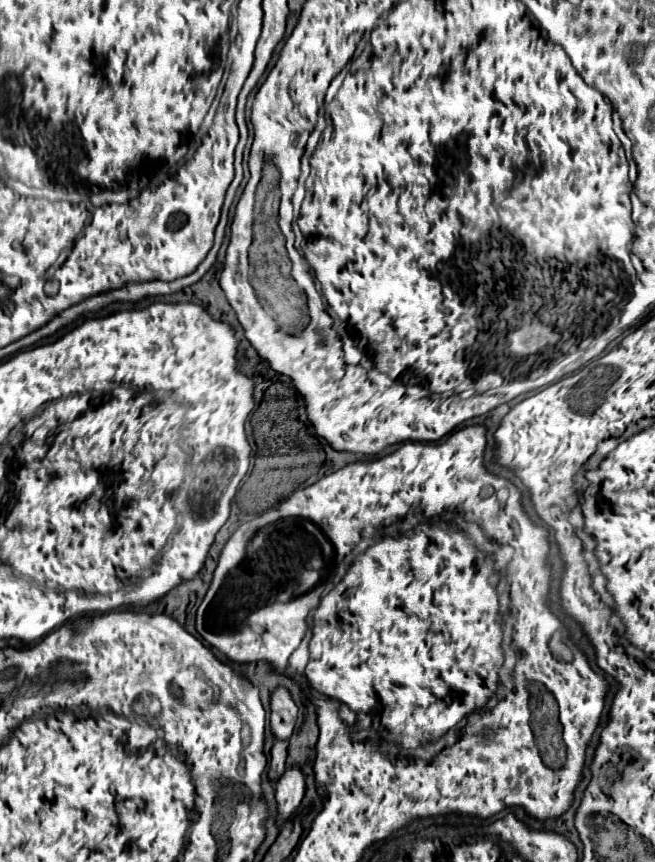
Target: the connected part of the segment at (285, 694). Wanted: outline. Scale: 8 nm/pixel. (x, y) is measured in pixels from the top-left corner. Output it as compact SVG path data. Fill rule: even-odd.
M276 686L274 692L270 694L270 728L278 740L290 738L296 716L298 716L298 706L294 704L290 692L284 686Z

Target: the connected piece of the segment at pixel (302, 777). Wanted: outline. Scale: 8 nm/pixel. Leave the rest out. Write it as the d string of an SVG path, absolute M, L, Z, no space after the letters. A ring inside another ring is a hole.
M298 764L288 766L284 776L280 776L276 782L276 802L280 820L292 816L298 810L304 792L306 792L306 774L302 772L302 768L298 768Z

